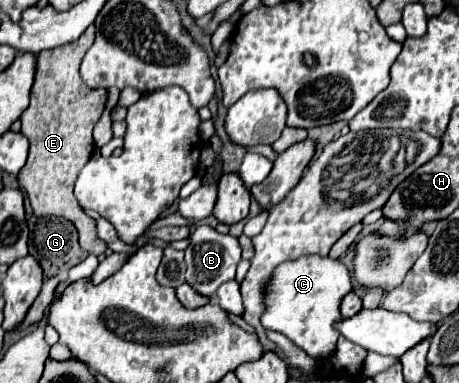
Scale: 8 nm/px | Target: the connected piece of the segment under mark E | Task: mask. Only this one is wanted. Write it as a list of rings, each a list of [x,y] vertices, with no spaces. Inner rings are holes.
[[[94,25],[82,37],[66,47],[42,51],[36,57],[36,73],[32,85],[30,107],[22,113],[22,135],[30,141],[26,167],[20,171],[20,189],[26,191],[34,215],[56,215],[74,223],[80,237],[80,247],[92,255],[102,255],[106,243],[98,239],[94,221],[78,205],[72,187],[78,171],[88,163],[94,153],[92,129],[104,111],[106,89],[90,89],[80,81],[80,59],[94,43]],[[82,115],[82,117],[80,117]]]

